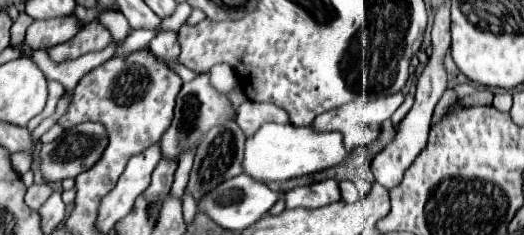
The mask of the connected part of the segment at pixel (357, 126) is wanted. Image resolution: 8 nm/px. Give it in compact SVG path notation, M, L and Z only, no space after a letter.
M401 92L373 102L355 100L351 104L343 104L335 110L319 114L313 120L313 128L341 132L345 148L355 150L371 144L379 136L381 124L391 118L391 114L399 108L401 102L403 102Z

